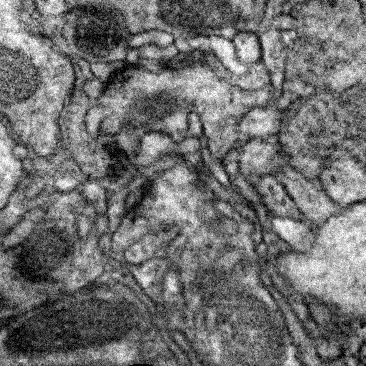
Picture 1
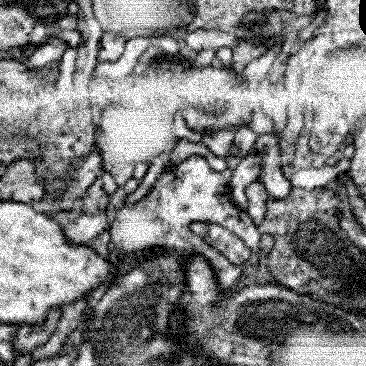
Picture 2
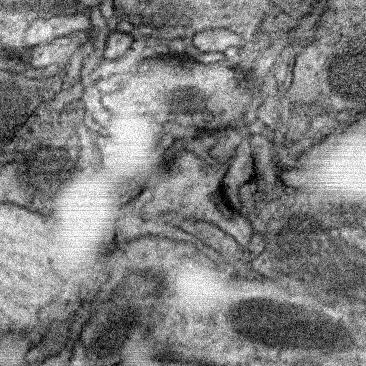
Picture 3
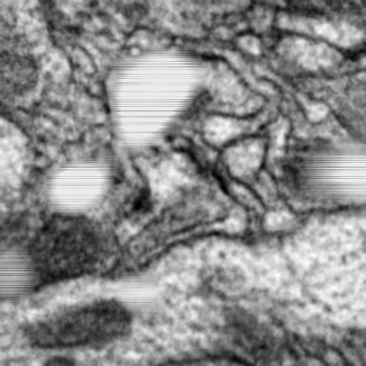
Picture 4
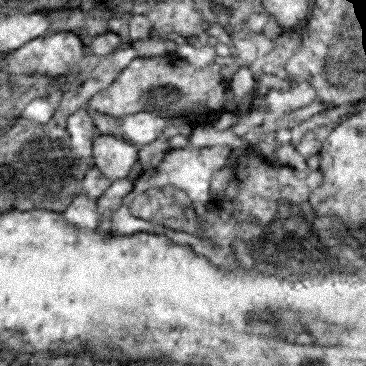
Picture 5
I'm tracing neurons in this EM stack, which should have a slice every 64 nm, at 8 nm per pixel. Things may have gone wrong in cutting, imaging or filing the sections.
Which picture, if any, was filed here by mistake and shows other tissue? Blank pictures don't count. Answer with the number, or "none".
none

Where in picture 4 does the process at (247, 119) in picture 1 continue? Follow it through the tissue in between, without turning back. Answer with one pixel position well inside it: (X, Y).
(217, 130)

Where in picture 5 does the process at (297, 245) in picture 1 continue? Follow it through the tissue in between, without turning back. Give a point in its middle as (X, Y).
(83, 212)

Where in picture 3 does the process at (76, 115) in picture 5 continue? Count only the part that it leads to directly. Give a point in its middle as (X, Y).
(89, 159)

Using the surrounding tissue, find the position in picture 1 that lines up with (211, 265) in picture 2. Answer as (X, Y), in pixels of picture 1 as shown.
(161, 265)

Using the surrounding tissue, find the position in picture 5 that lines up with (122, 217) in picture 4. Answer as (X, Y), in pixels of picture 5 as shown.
(235, 216)

